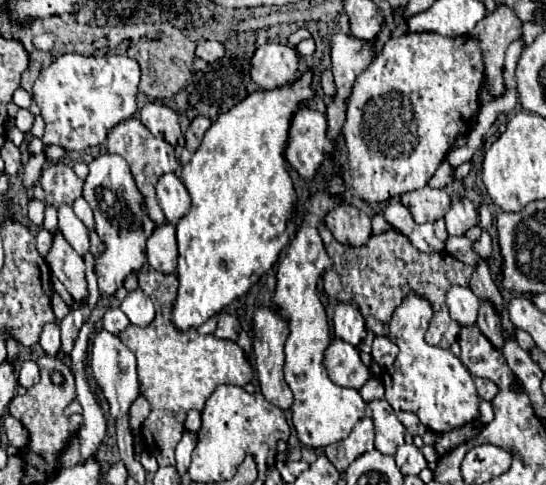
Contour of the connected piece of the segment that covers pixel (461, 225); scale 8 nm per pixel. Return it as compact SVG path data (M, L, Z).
M469 198L457 200L445 214L449 236L463 236L471 226L479 222L477 210Z

